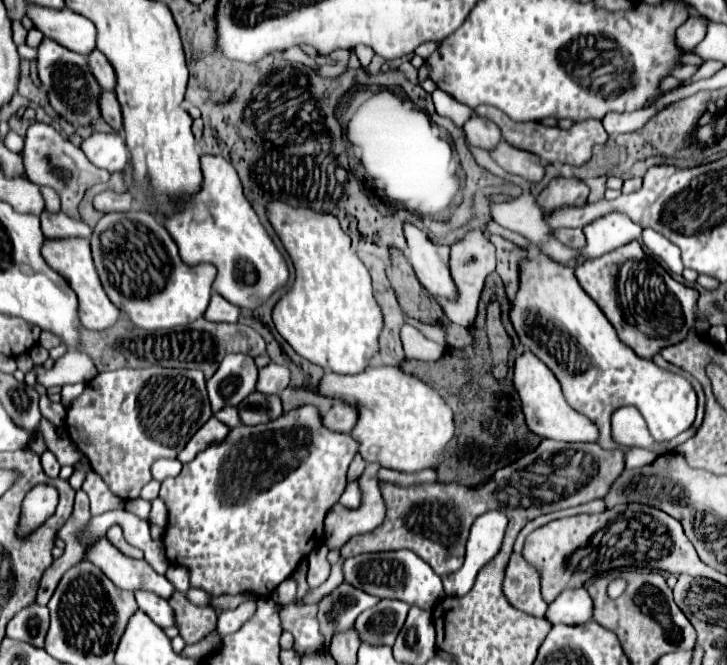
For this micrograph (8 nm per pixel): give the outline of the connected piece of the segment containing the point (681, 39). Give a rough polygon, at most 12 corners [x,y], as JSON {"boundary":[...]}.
{"boundary":[[690,17],[676,41],[692,51],[708,31],[708,19]]}

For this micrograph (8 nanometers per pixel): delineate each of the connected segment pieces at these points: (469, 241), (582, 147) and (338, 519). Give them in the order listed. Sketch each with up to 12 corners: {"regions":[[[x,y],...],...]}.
{"regions":[[[480,229],[450,247],[458,295],[436,297],[450,321],[476,319],[496,249]],[[492,105],[474,109],[504,141],[544,163],[582,165],[606,143],[600,121],[568,131],[516,123]],[[380,465],[360,479],[362,507],[334,505],[326,514],[326,545],[340,549],[350,537],[384,521],[376,479]]]}

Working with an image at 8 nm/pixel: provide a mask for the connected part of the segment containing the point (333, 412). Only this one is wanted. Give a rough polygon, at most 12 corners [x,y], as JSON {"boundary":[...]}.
{"boundary":[[336,401],[324,417],[324,427],[350,433],[358,413]]}

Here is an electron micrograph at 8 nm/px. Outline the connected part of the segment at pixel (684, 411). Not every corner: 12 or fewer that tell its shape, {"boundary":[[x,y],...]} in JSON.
{"boundary":[[544,253],[522,259],[510,321],[614,449],[636,407],[656,441],[696,393],[640,359]]}

